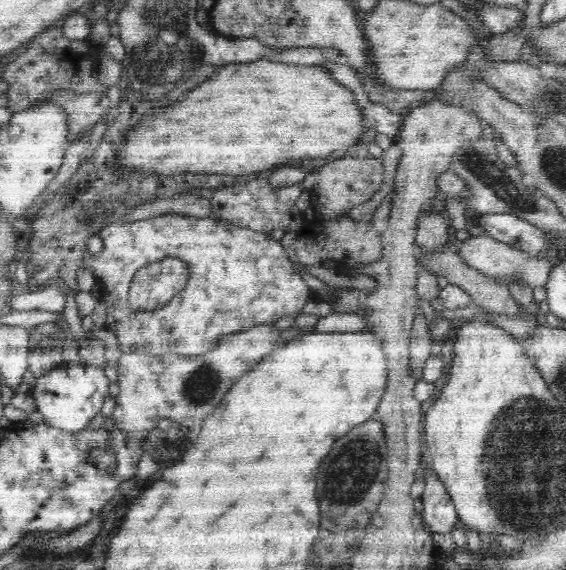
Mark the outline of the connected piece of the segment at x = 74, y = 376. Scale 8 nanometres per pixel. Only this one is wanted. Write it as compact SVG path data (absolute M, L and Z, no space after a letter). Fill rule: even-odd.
M80 360L79 362L63 363L56 366L45 375L38 375L36 386L28 393L36 403L37 410L42 413L48 426L56 427L75 434L88 428L109 398L110 381L102 368L93 367Z

